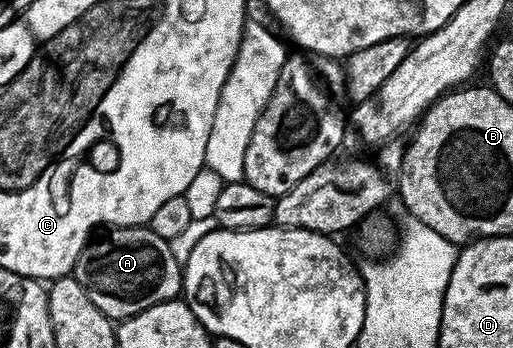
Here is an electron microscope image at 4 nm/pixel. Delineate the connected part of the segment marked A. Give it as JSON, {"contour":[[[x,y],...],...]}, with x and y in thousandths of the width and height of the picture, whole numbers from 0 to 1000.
{"contour":[[[211,658],[193,670],[164,756],[156,756],[140,787],[168,830],[172,859],[203,894],[216,917],[244,917],[298,876],[337,865],[355,842],[355,770],[335,739],[326,695],[306,667],[275,658]]]}

